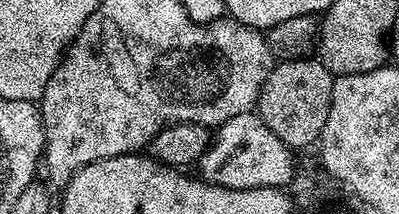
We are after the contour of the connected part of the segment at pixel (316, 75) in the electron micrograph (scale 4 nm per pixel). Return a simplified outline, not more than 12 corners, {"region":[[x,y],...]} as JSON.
{"region":[[277,61],[254,107],[289,148],[315,147],[334,75]]}

